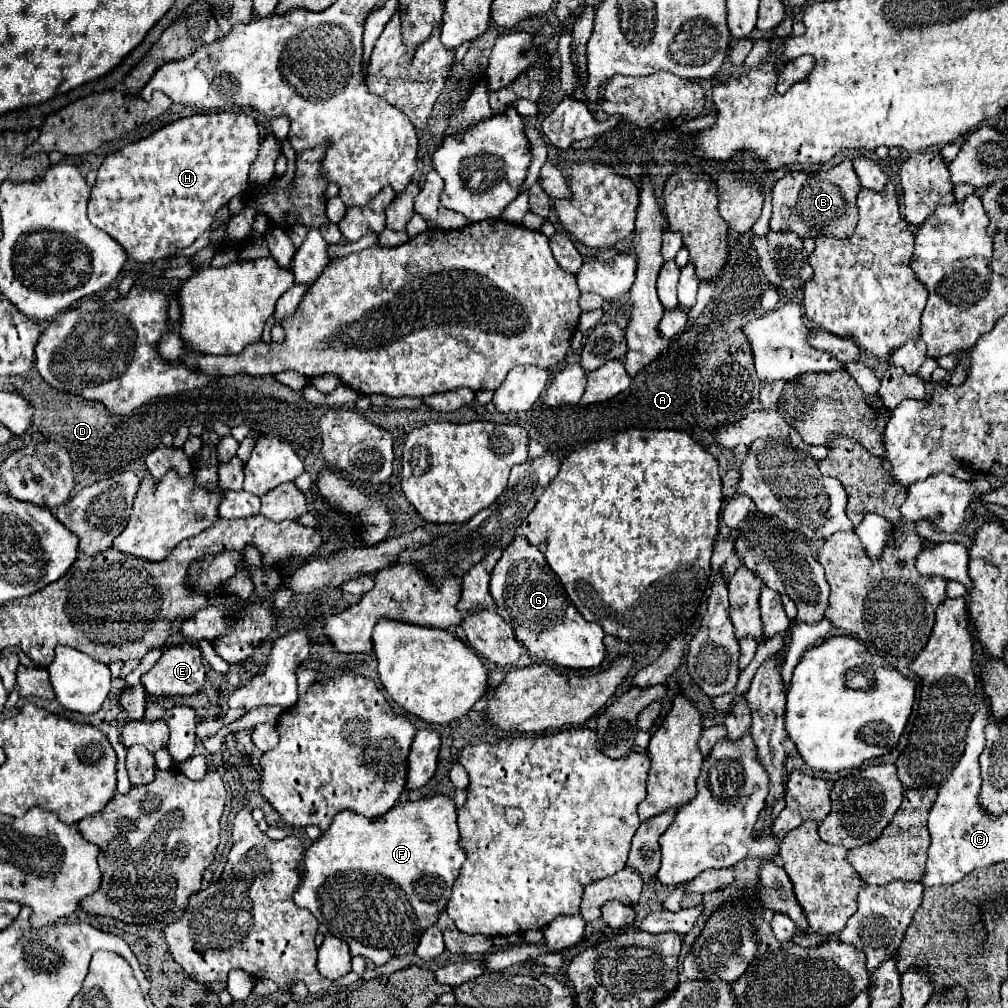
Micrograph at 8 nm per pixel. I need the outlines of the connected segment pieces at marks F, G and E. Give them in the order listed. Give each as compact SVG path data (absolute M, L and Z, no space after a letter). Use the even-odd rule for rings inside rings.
M435 795L431 799L419 799L419 801L405 801L405 803L397 803L389 813L381 815L381 817L375 817L375 819L367 819L367 817L361 817L359 813L353 813L353 811L341 811L335 815L331 827L327 831L323 831L323 835L307 849L305 853L305 875L303 875L303 881L299 883L299 887L295 889L293 893L293 899L297 901L297 897L301 897L301 905L297 907L303 907L303 909L309 909L319 923L325 923L329 933L343 939L349 947L351 947L351 953L353 955L361 955L369 961L373 961L375 965L383 965L387 963L391 957L399 957L399 955L407 955L407 953L413 953L417 943L419 943L419 937L423 935L423 931L433 925L437 921L437 915L447 907L447 901L451 897L451 887L459 875L459 869L463 867L463 861L465 861L465 853L459 849L459 829L457 829L457 811L455 811L455 803L453 799L447 799L443 795ZM395 889L401 889L401 897L395 895Z
M515 537L511 541L511 545L503 551L501 559L497 561L497 565L493 567L491 573L491 585L489 591L497 603L497 613L509 621L515 629L515 637L523 643L523 647L529 651L529 655L533 655L539 661L549 661L549 663L557 663L563 667L571 667L571 669L591 669L591 667L599 667L601 661L605 659L605 645L603 645L603 635L605 631L601 629L601 625L597 623L589 623L585 621L577 609L571 605L571 615L567 615L569 609L569 597L559 581L559 577L551 571L551 567L545 561L543 549L539 545L531 545L525 537Z
M189 643L169 645L153 669L141 677L141 683L151 697L193 695L205 685L203 655Z

